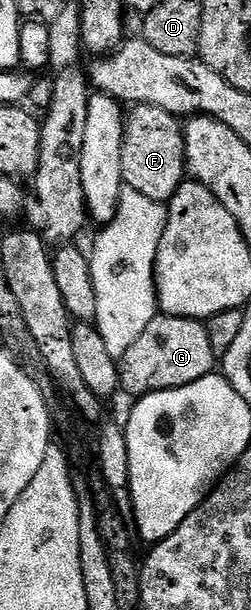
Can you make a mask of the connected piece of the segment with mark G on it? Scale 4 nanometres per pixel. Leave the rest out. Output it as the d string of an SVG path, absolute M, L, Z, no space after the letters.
M158 313L157 317L151 320L151 324L147 324L147 328L143 328L143 336L139 336L139 340L135 340L135 344L131 344L131 348L127 348L127 352L120 355L119 369L121 371L121 390L124 391L124 393L133 394L132 397L134 399L142 398L144 394L154 394L160 390L174 390L180 386L191 384L203 376L214 373L215 366L213 366L213 361L215 361L215 355L211 348L211 336L207 336L207 328L205 327L204 321L196 318L176 318L170 314Z

